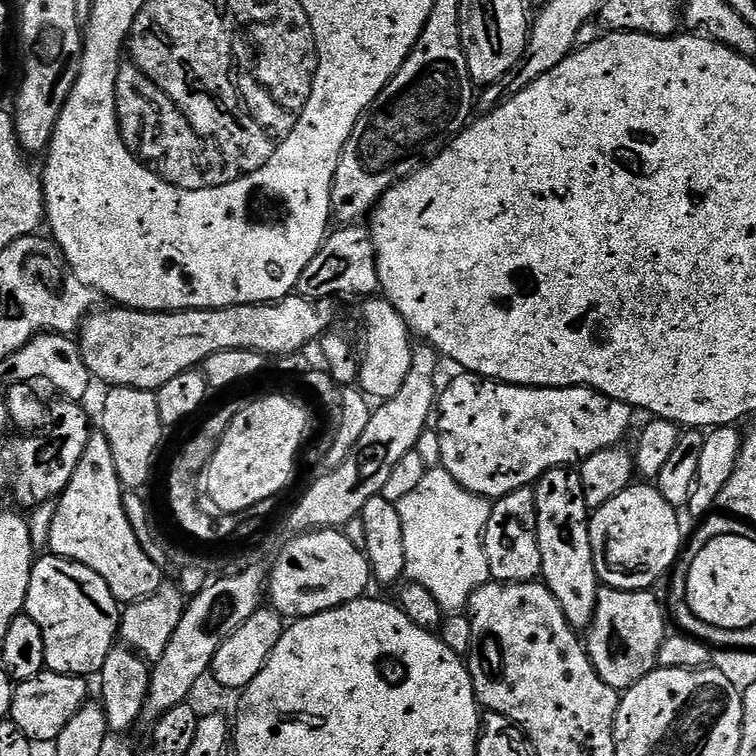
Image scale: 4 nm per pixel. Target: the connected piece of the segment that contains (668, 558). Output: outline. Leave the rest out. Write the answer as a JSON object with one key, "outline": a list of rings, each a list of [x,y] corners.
{"outline":[[[633,482],[601,508],[588,521],[592,561],[601,585],[625,588],[631,592],[648,590],[660,575],[667,573],[682,551],[678,510],[662,498],[651,483]]]}

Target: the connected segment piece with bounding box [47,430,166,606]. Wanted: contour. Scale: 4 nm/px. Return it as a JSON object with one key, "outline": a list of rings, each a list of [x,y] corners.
{"outline":[[[94,430],[78,462],[78,470],[74,470],[74,478],[70,478],[66,490],[55,501],[56,513],[50,526],[47,551],[53,556],[90,566],[94,574],[102,574],[114,598],[127,606],[154,594],[165,583],[166,576],[139,545],[123,508],[124,493],[110,442],[106,442],[103,430]]]}

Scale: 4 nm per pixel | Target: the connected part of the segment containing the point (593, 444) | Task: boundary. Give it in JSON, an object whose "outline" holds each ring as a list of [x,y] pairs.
{"outline":[[[461,371],[459,375],[454,377],[445,388],[443,385],[438,396],[438,415],[435,417],[434,425],[436,424],[437,430],[440,431],[439,463],[452,475],[454,482],[458,482],[476,496],[483,496],[493,502],[514,490],[522,490],[535,485],[551,468],[579,466],[584,463],[586,458],[590,458],[607,448],[617,447],[623,441],[620,439],[627,434],[628,427],[632,424],[634,410],[629,404],[618,402],[606,394],[595,392],[592,388],[527,388],[521,384],[502,384],[498,380],[487,380],[484,376],[479,376],[477,372]]]}

